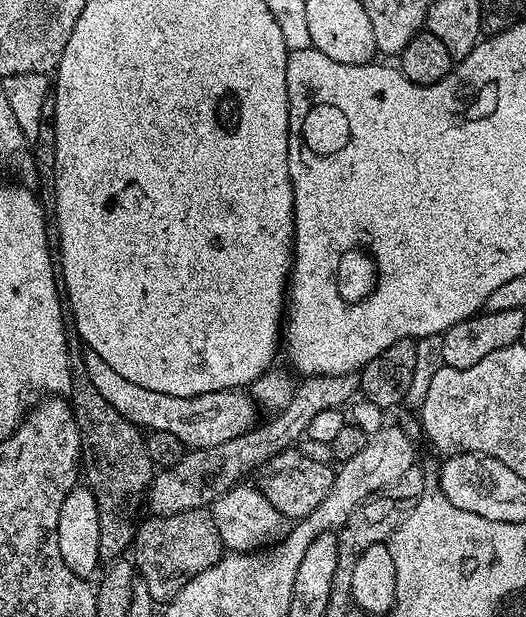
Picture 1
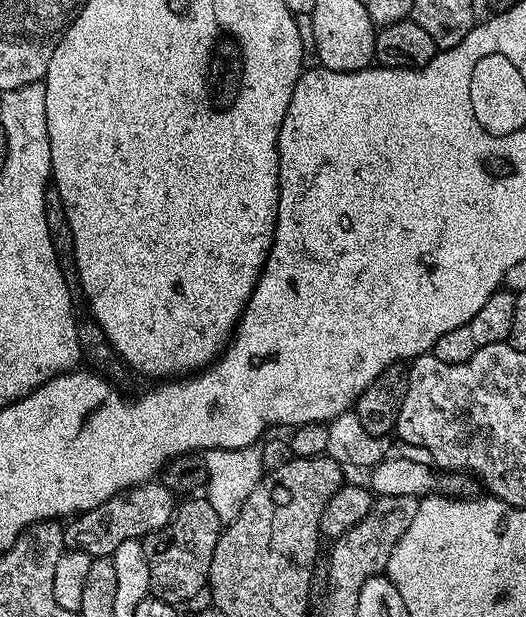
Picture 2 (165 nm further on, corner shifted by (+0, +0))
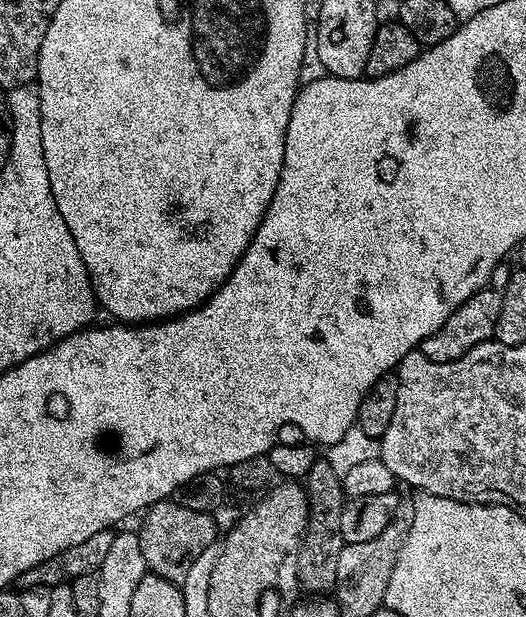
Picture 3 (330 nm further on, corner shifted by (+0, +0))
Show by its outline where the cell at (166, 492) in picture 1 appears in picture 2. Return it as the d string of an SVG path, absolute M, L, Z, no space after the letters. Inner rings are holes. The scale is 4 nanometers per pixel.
M159 482L138 484L102 502L102 506L94 506L94 510L69 519L64 528L64 542L69 549L85 552L93 558L111 558L122 542L140 540L170 523L177 507L177 497L166 485Z

